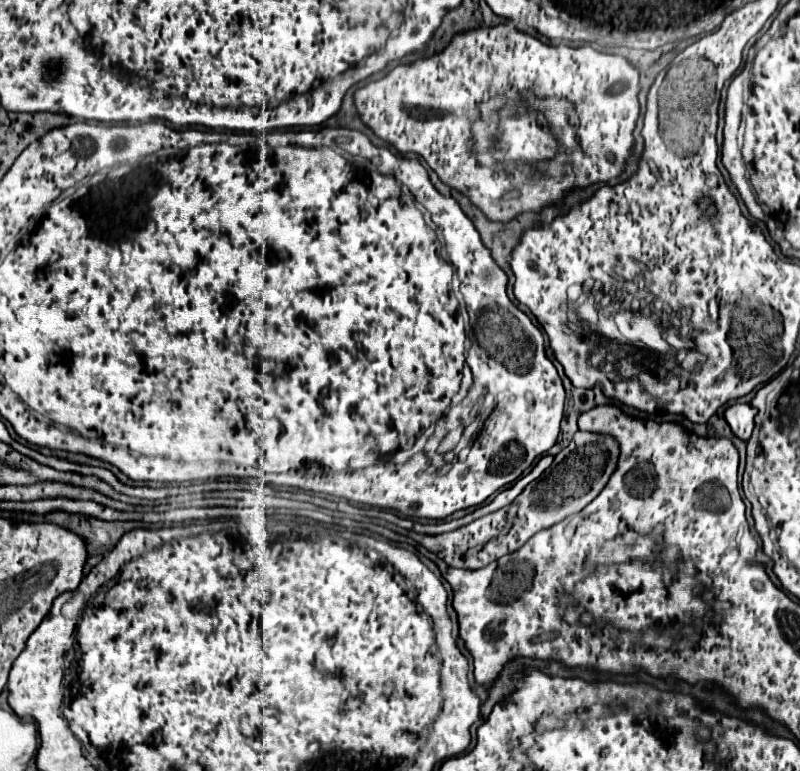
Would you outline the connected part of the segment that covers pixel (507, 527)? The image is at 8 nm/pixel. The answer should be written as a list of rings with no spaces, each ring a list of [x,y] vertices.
[[[576,432],[566,448],[562,448],[556,456],[552,466],[534,482],[530,482],[512,504],[486,514],[474,520],[468,526],[462,526],[454,532],[438,534],[438,536],[424,536],[407,530],[410,536],[420,542],[426,550],[434,552],[440,560],[444,560],[452,568],[484,568],[490,562],[498,560],[504,554],[516,552],[522,542],[534,536],[538,530],[544,530],[570,514],[580,512],[586,504],[590,504],[606,486],[608,478],[616,470],[618,464],[618,442],[608,434],[596,432]]]

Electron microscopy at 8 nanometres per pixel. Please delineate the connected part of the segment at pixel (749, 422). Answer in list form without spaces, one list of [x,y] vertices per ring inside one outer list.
[[[732,404],[724,412],[724,420],[728,422],[734,436],[738,436],[740,440],[750,438],[754,428],[754,416],[756,416],[756,408],[752,408],[750,404]]]

